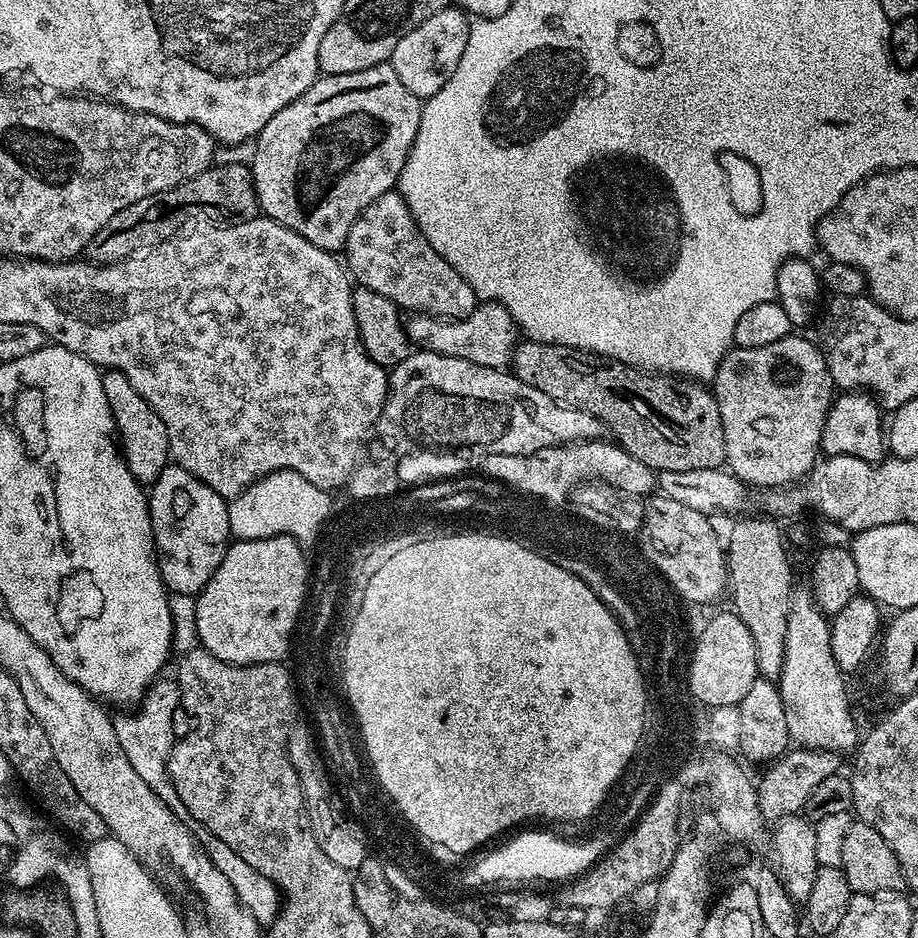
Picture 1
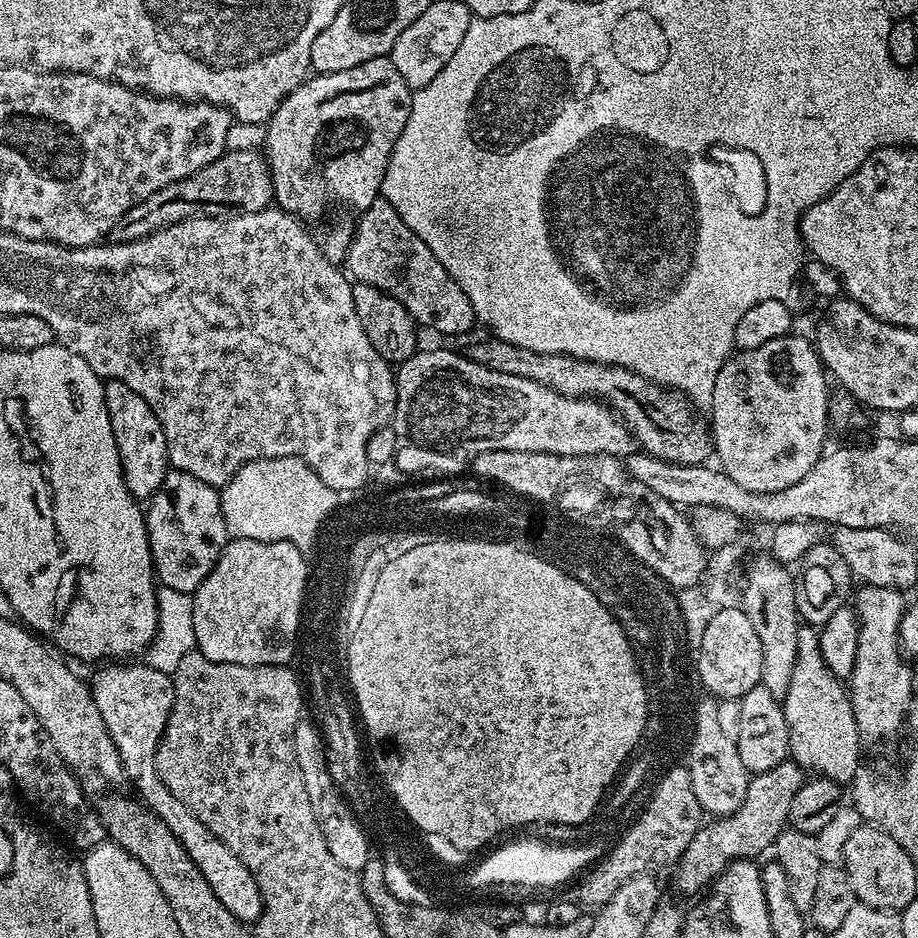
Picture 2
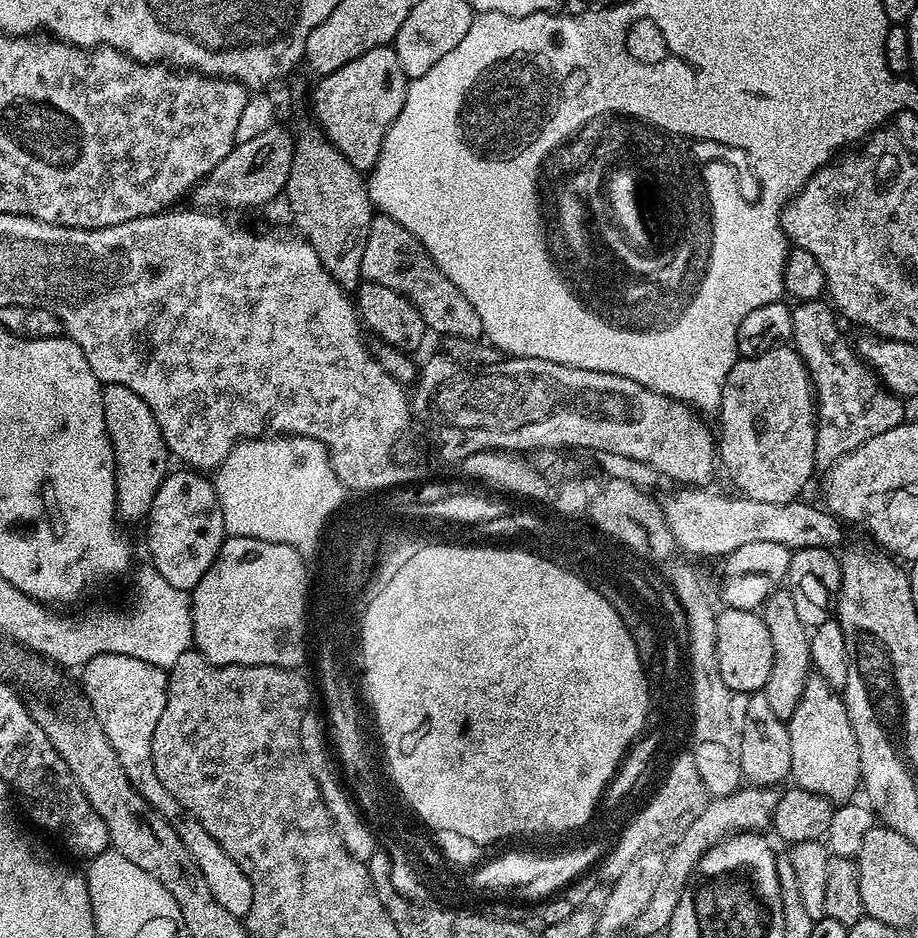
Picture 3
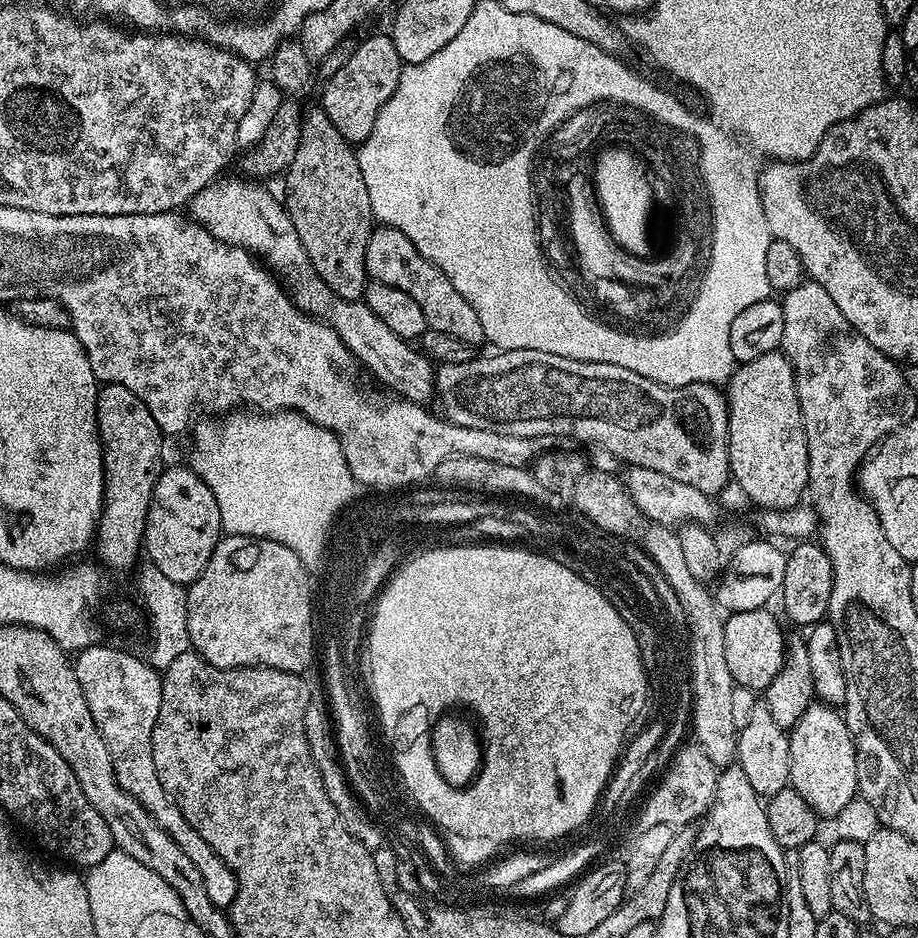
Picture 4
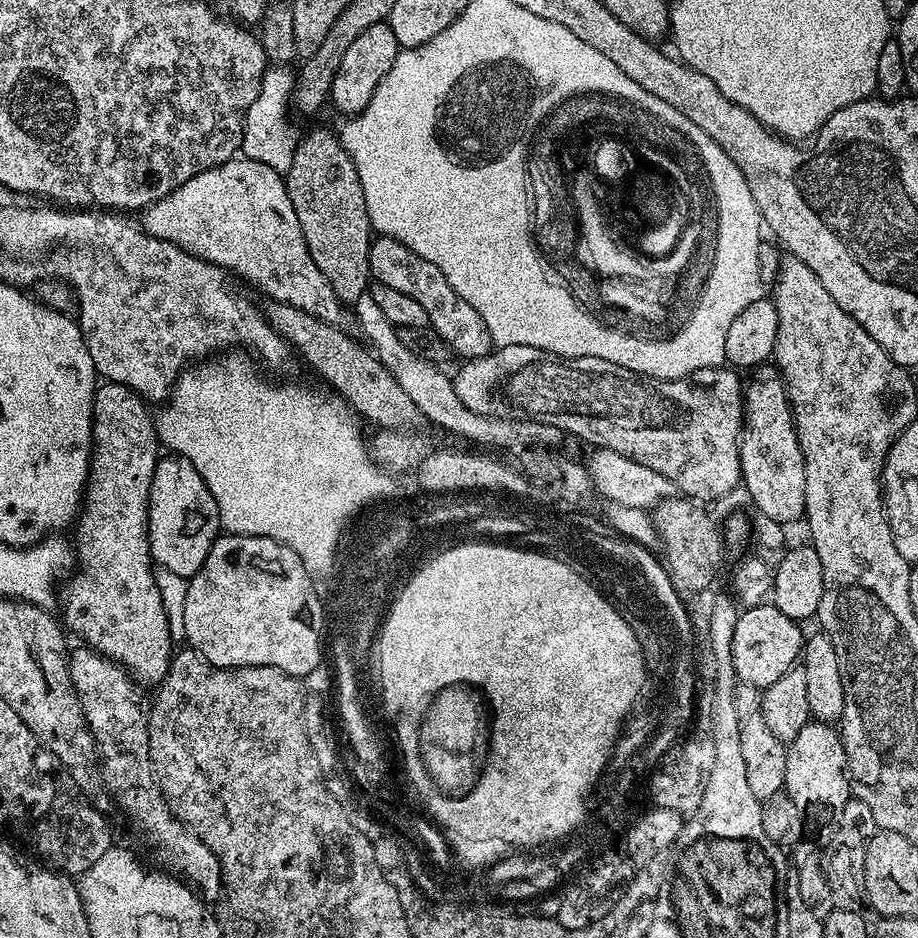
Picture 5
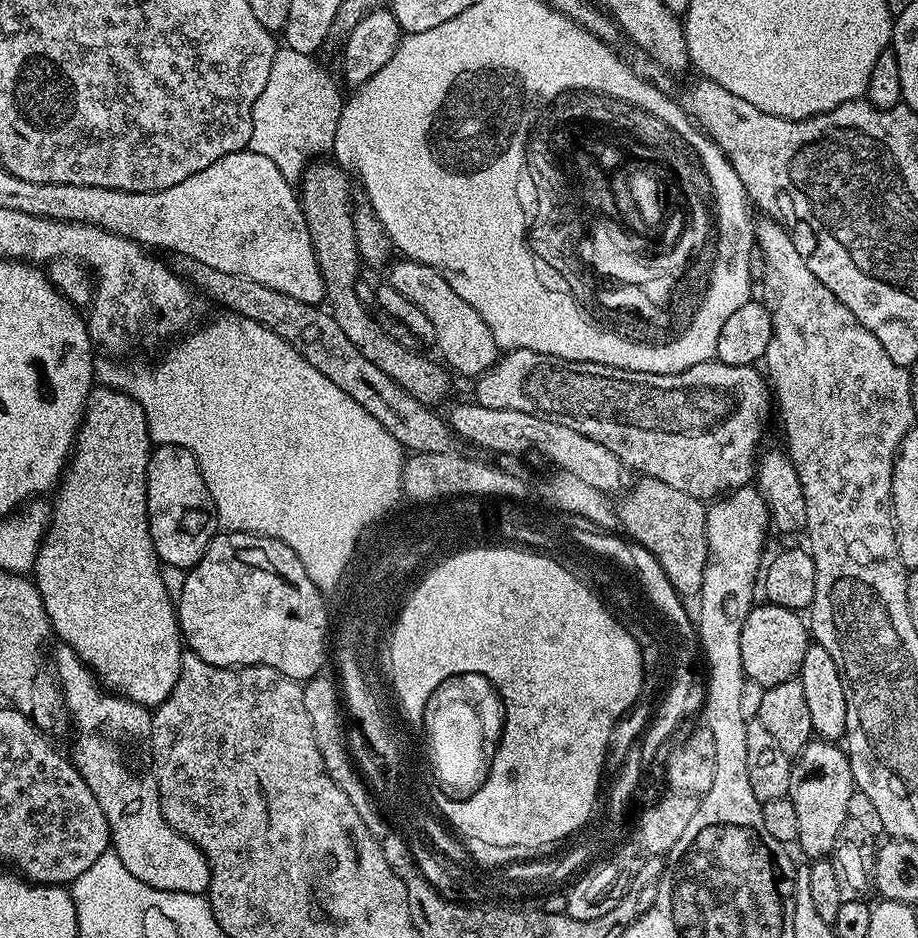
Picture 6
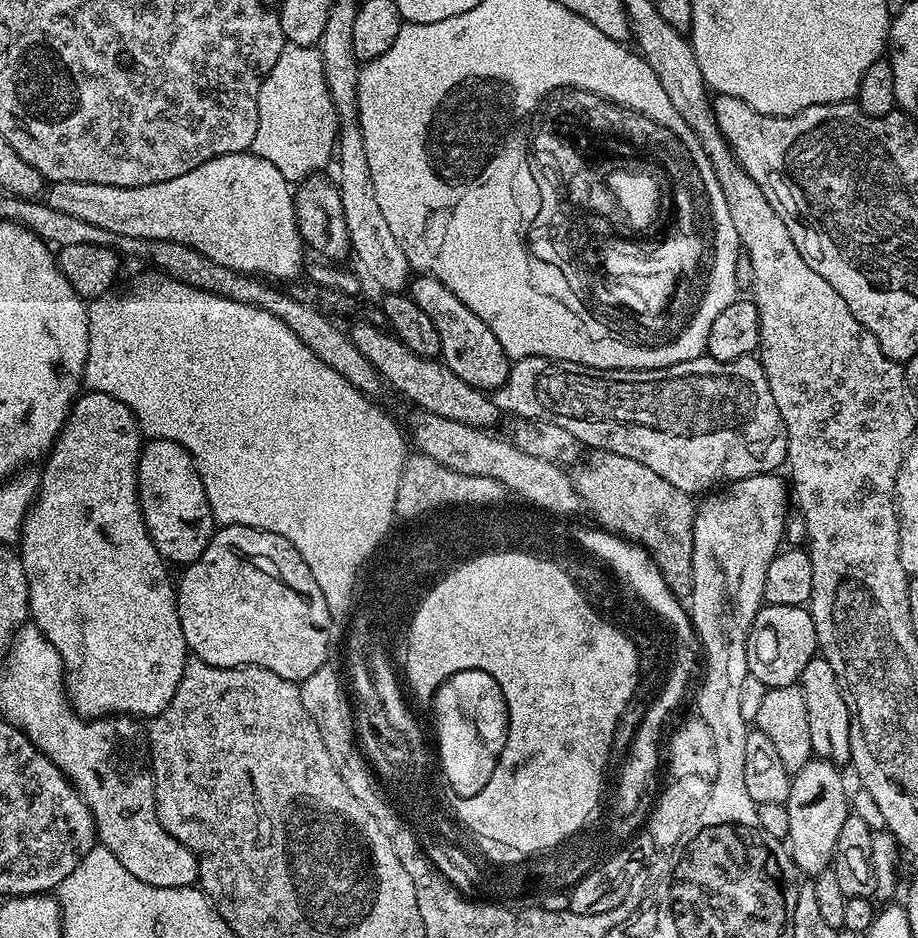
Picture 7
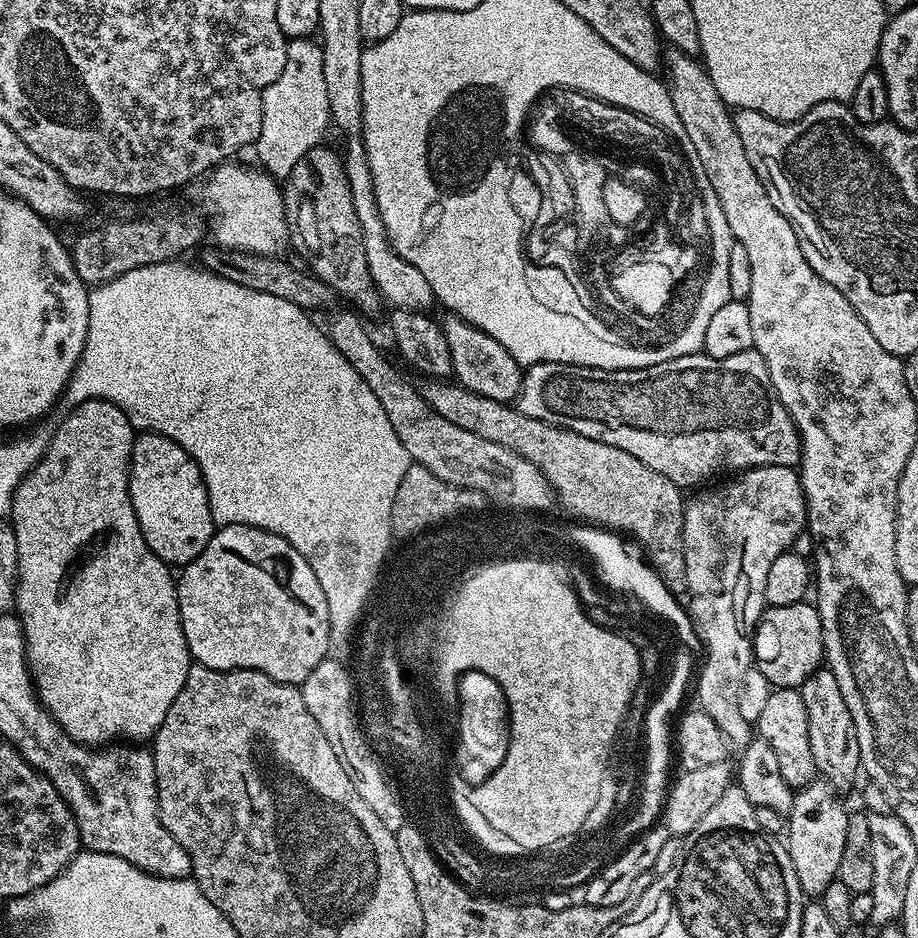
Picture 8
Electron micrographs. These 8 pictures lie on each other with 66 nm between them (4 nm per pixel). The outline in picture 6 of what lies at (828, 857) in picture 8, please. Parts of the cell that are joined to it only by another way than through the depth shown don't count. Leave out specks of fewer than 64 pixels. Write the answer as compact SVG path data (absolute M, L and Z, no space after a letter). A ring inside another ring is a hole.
M813 738L793 759L787 797L794 802L794 810L798 814L796 844L808 858L824 858L831 853L838 830L842 830L842 822L848 820L853 791L848 753L839 743Z

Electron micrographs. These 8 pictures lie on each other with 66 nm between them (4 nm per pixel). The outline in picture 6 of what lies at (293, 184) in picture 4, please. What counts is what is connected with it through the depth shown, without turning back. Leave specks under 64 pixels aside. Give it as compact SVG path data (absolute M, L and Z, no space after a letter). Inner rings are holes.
M312 162L305 168L298 184L298 195L306 218L306 226L310 230L310 242L314 246L316 261L324 279L327 307L343 333L354 342L354 346L369 362L374 362L374 365L388 374L402 390L413 395L418 402L439 406L438 404L452 392L453 377L443 363L423 356L423 351L411 352L406 350L406 346L398 346L398 342L394 342L392 332L384 329L364 309L364 304L356 293L356 279L360 276L362 261L354 238L352 184L338 165L320 163L324 162Z

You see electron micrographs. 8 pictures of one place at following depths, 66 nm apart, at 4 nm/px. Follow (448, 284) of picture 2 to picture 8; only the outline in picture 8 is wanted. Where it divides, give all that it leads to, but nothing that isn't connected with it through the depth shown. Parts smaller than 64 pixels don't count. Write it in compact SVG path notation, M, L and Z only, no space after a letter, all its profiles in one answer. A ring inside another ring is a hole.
M448 314L445 317L442 327L450 346L455 383L482 398L494 398L494 402L507 404L515 401L520 394L524 372L522 366L506 350L506 346L502 346L502 342L494 342L490 334L470 326L470 322L466 322L461 316Z

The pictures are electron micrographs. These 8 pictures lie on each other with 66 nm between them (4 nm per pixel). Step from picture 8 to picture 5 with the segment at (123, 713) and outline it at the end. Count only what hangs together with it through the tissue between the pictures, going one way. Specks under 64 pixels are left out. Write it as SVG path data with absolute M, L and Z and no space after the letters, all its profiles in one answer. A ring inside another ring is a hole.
M104 382L97 387L94 394L94 410L92 411L92 462L88 465L88 484L84 487L84 499L82 507L78 513L78 519L74 524L76 532L76 560L80 563L80 569L72 576L64 592L64 616L63 623L69 633L77 632L81 636L83 643L89 648L95 648L106 658L110 658L114 663L121 664L127 670L128 675L141 686L158 686L166 678L166 670L170 666L174 655L174 637L169 632L168 615L164 609L158 576L152 573L154 561L150 542L148 541L148 499L150 498L150 482L156 469L156 461L162 455L162 445L156 438L156 422L153 413L148 413L149 405L143 396L138 395L134 390L130 390L124 384L114 384Z

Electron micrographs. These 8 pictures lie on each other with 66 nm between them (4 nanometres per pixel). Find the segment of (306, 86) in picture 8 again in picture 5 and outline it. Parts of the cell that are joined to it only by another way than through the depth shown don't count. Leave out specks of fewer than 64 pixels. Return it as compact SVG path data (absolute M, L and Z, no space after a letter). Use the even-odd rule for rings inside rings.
M270 66L264 72L258 97L254 98L244 115L244 134L240 151L245 159L260 161L281 174L286 174L293 165L298 143L298 135L296 136L287 119L288 108L290 112L292 106L292 94L295 92L295 77L288 71L290 70L284 66Z

